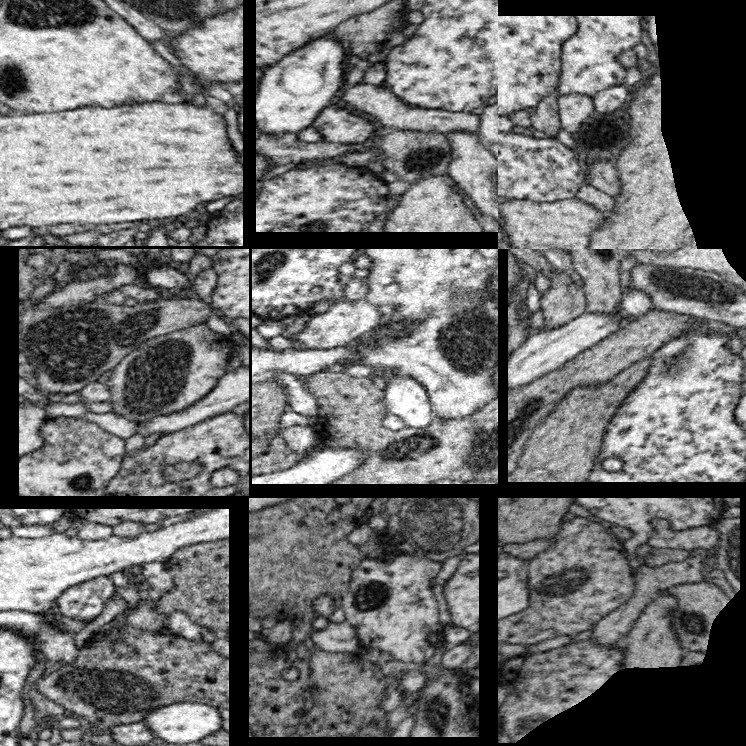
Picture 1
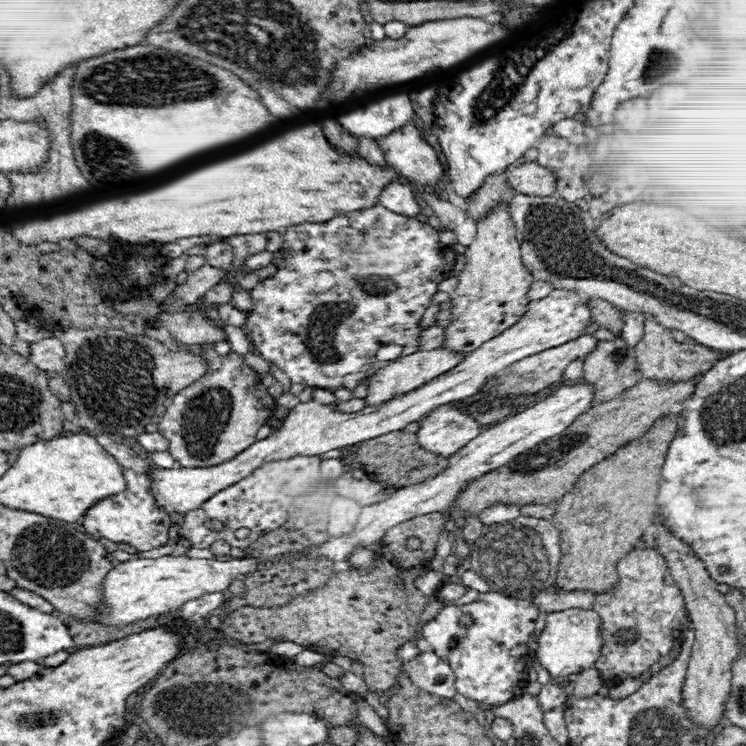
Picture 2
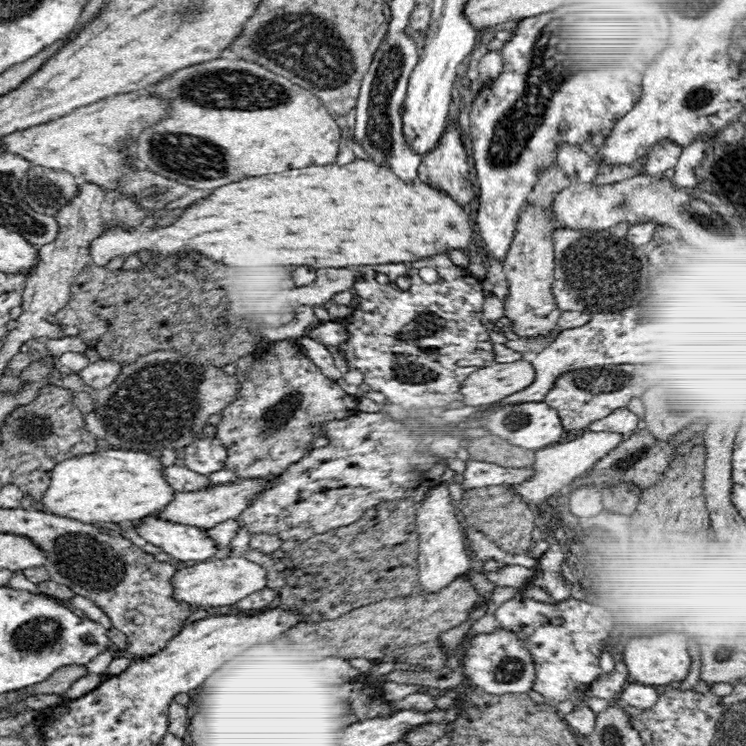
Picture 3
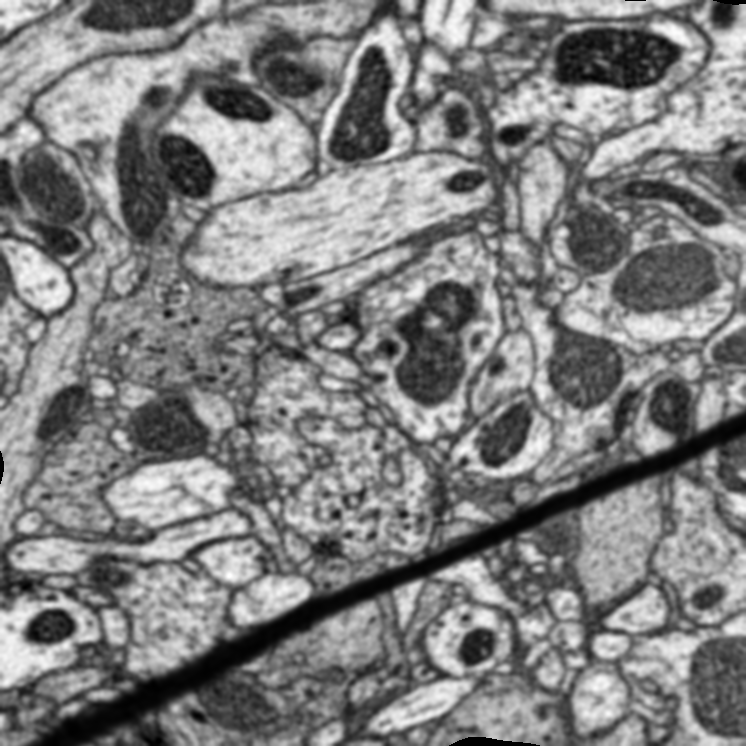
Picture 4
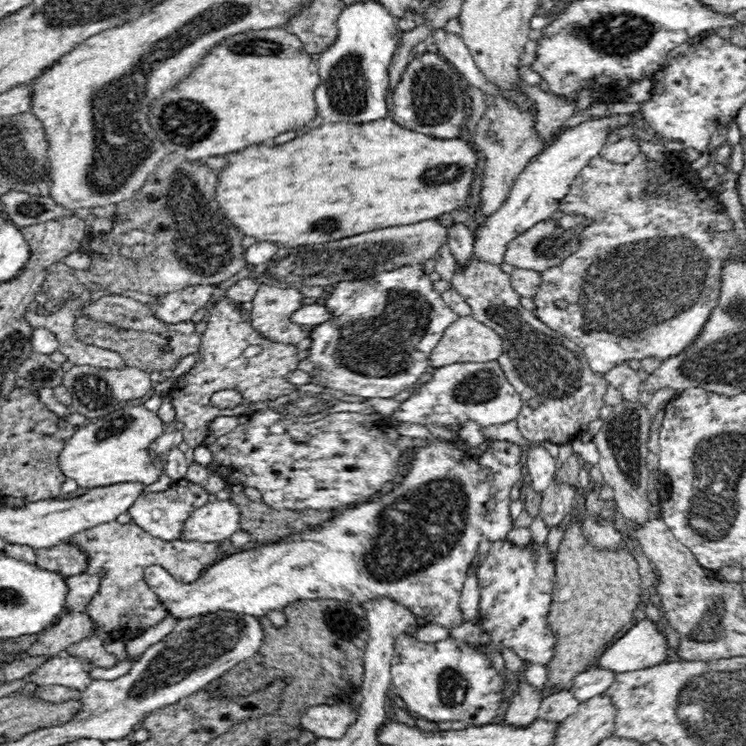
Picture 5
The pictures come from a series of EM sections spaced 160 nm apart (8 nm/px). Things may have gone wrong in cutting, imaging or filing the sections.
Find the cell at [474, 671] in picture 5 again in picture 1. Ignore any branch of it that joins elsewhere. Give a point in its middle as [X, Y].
[337, 638]

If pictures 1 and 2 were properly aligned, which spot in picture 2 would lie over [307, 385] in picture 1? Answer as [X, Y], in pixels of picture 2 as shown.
[349, 452]

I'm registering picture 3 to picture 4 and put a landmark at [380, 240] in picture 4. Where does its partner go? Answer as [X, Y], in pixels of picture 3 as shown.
[396, 258]

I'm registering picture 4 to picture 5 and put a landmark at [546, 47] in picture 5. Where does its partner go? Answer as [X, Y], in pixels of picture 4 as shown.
[574, 68]

